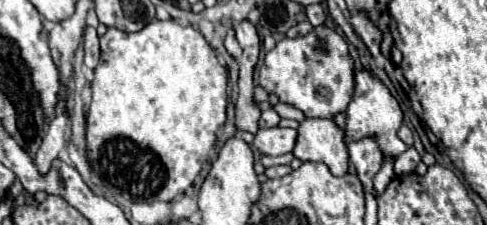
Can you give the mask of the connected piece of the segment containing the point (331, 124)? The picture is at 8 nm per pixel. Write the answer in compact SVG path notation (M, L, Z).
M305 119L299 125L293 155L301 161L325 163L333 175L345 175L349 167L345 131L333 119Z

